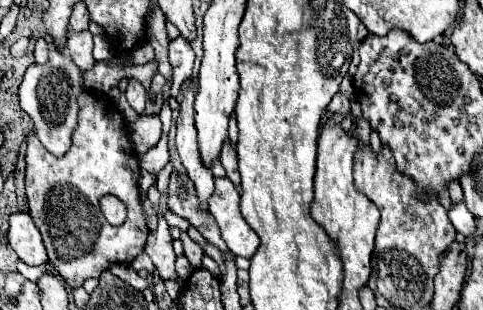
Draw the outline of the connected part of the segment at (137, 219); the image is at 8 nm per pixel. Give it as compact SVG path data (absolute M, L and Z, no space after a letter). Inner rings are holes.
M83 91L77 99L79 113L78 123L73 131L73 143L69 151L63 157L53 157L47 153L47 149L37 141L37 135L31 133L27 137L27 177L25 177L25 189L27 189L27 201L29 201L29 213L43 237L49 265L65 279L67 285L81 287L81 283L89 277L99 277L105 269L109 269L113 263L131 263L145 247L149 229L141 211L141 199L139 199L139 161L133 151L133 145L127 137L127 125L117 109L117 105L107 97L99 93ZM103 195L115 195L121 199L127 207L127 219L123 225L113 227L107 223L99 209L99 199Z

